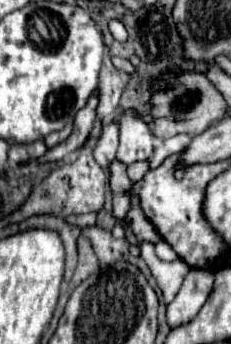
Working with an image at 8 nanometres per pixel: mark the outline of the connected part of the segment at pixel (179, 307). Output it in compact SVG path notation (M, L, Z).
M192 268L176 298L166 308L166 322L170 328L188 324L204 306L214 286L214 270Z

